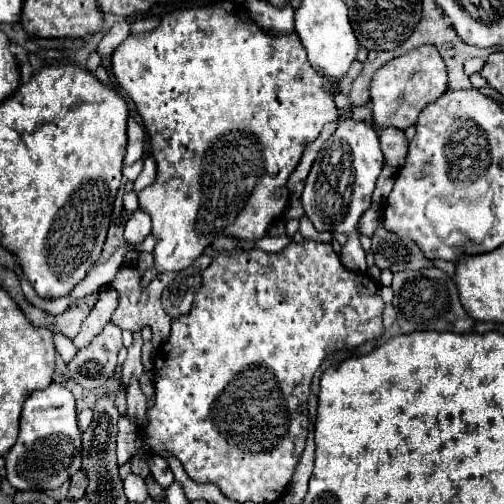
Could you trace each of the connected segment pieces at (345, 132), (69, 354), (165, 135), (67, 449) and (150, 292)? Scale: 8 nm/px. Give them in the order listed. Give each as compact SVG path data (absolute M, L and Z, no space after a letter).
M342 119L334 135L318 151L302 193L306 217L312 221L316 231L338 231L348 237L346 245L342 247L340 259L346 265L346 269L354 273L366 271L366 257L364 249L360 247L358 225L364 211L372 205L372 191L382 171L382 165L384 155L378 143L376 129L364 121Z
M53 332L53 341L57 353L62 357L65 363L70 362L77 353L77 349L72 343L72 340L64 337L61 333Z
M222 1L216 5L208 7L192 7L192 9L178 9L172 13L166 13L160 19L160 25L154 27L152 31L140 33L140 35L130 35L118 49L112 53L112 75L116 83L130 95L134 101L144 127L148 129L150 135L150 155L154 157L158 165L158 177L156 181L146 187L144 191L138 193L140 199L140 209L144 209L152 217L152 233L156 235L158 243L154 249L154 267L160 273L166 271L182 271L186 269L196 257L204 253L204 249L222 235L232 235L236 239L262 239L266 235L266 229L270 223L274 223L286 209L290 195L286 189L286 181L290 173L296 169L304 149L308 143L312 143L322 127L330 121L338 121L340 113L334 105L334 99L328 91L324 91L324 83L332 83L330 79L322 79L312 65L306 59L306 51L296 35L280 35L272 37L264 33L256 23L250 19L246 9L234 1Z
M60 383L34 391L22 407L20 435L6 455L6 479L18 491L56 489L82 467L82 431L76 421L74 395Z
M134 263L120 265L114 281L110 283L110 289L116 289L118 297L120 297L118 309L112 315L112 323L116 323L120 329L128 329L128 331L140 331L142 327L150 325L153 331L152 343L156 349L160 349L168 339L170 323L172 323L172 319L166 315L166 311L162 309L162 303L160 303L160 295L166 287L166 281L164 281L164 277L156 277L148 283L148 287L140 287L140 281L142 281L142 273L138 273Z

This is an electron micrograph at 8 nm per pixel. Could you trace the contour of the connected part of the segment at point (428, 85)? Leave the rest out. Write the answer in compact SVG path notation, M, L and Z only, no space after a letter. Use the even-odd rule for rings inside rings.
M422 45L420 49L412 49L402 57L396 57L388 61L384 67L380 67L374 73L372 85L370 85L370 97L372 97L372 123L380 129L386 127L398 127L406 129L416 123L418 113L432 101L436 101L440 95L446 93L446 65L434 45Z

